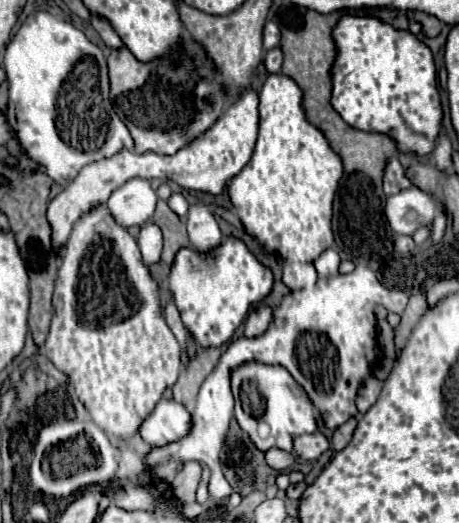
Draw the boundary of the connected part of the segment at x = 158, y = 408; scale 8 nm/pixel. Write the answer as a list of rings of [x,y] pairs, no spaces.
[[[160,400],[138,428],[142,440],[150,446],[164,446],[180,440],[188,434],[188,430],[190,412],[174,400]]]

